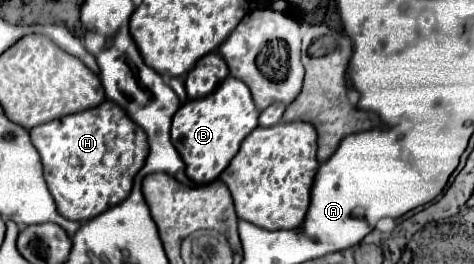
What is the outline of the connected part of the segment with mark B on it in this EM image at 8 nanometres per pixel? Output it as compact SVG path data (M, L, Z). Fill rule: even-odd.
M228 76L214 94L200 98L198 102L184 102L172 118L170 138L186 164L188 178L196 184L216 180L240 150L242 140L258 126L258 116L260 112L252 102L250 90L242 80L232 76Z

